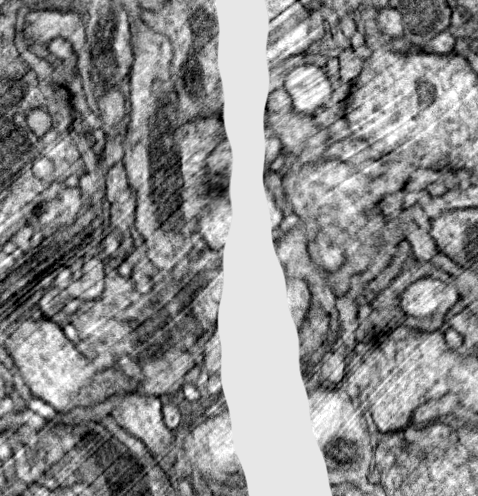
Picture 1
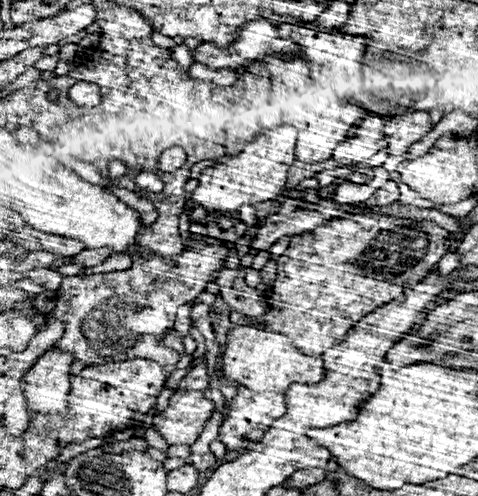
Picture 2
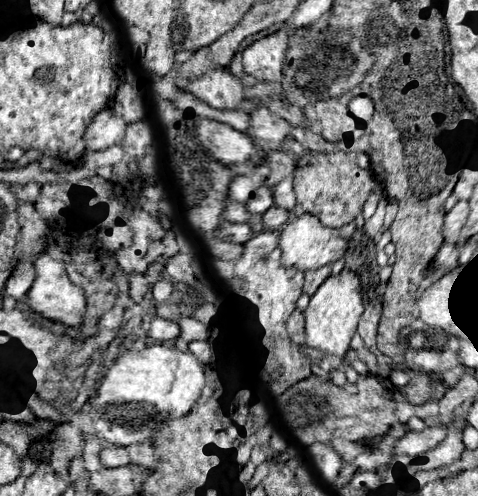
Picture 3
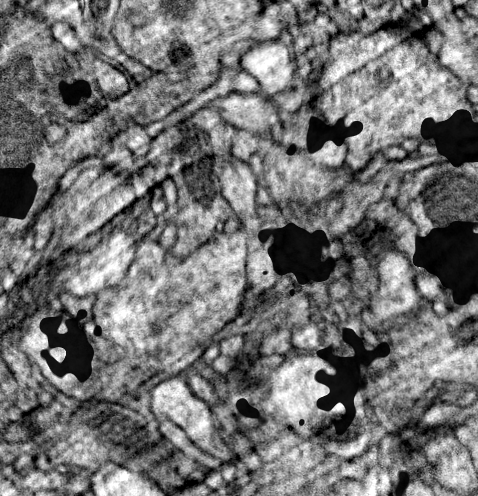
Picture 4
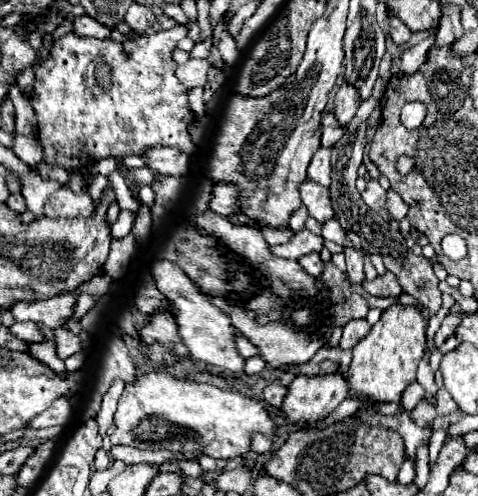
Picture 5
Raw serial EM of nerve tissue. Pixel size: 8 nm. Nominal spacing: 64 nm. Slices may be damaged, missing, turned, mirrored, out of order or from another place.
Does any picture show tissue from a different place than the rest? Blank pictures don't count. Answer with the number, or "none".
2

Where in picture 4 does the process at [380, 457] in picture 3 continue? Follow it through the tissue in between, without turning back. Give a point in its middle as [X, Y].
[77, 485]

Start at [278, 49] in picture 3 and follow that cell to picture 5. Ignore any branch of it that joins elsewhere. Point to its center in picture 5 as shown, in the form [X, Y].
[347, 103]

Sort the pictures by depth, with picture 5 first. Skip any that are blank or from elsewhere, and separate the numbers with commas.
5, 1, 4, 3

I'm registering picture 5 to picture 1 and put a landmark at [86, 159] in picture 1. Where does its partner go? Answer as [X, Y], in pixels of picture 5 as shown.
[361, 149]

